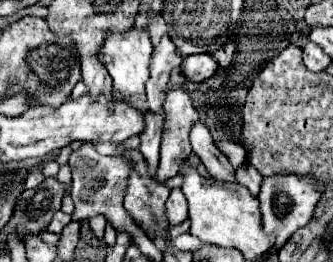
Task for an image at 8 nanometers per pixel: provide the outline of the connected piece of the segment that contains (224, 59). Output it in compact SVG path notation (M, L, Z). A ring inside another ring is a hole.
M227 42L223 48L219 48L219 50L213 52L215 58L217 58L217 62L219 62L220 70L225 70L232 63L235 50L235 45Z

